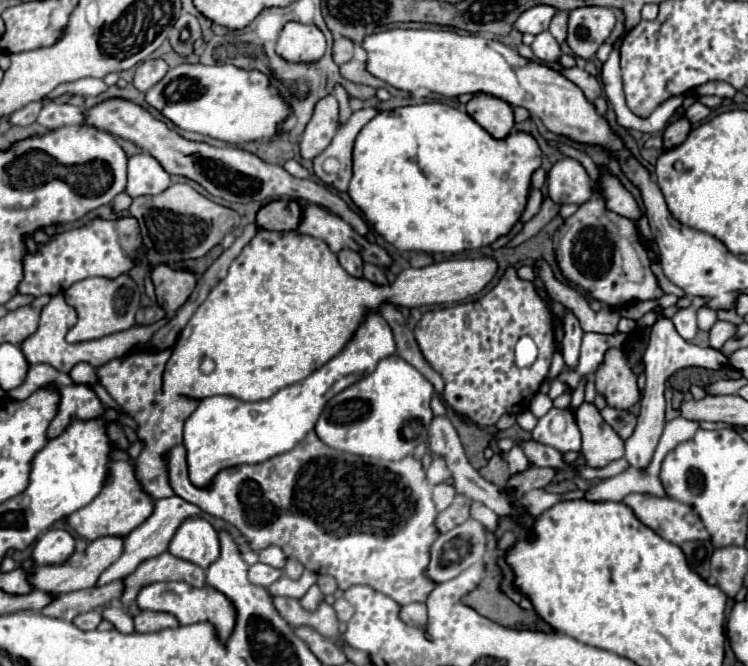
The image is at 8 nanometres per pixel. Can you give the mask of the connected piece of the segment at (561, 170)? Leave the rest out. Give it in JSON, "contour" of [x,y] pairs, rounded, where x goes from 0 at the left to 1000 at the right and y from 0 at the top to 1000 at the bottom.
{"contour":[[[762,236],[741,245],[733,257],[733,296],[741,305],[778,308],[791,296],[791,278],[783,254]]]}

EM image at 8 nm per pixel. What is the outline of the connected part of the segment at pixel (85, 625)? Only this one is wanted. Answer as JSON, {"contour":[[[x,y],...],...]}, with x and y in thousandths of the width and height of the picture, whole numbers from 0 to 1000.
{"contour":[[[118,917],[118,920],[110,920],[110,923],[104,923],[96,935],[104,941],[104,944],[110,944],[110,947],[118,947],[118,944],[128,944],[131,938],[134,938],[134,932],[136,932],[136,920],[134,917]]]}

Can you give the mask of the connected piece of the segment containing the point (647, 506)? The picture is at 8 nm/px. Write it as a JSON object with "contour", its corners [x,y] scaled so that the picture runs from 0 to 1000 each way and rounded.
{"contour":[[[837,743],[832,749],[848,773],[872,797],[877,797],[885,809],[909,818],[914,812],[947,812],[949,803],[933,776],[933,770],[909,752],[896,746],[880,749],[874,743]]]}

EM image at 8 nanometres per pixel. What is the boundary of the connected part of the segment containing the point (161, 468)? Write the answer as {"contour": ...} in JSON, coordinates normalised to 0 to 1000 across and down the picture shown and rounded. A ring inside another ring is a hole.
{"contour":[[[182,524],[182,527],[171,530],[174,536],[150,539],[147,545],[128,554],[134,578],[147,590],[147,596],[160,611],[166,611],[179,626],[179,632],[184,638],[182,653],[193,665],[193,671],[190,671],[184,689],[179,692],[179,707],[182,707],[182,719],[184,719],[190,737],[195,737],[203,749],[219,749],[219,746],[233,743],[233,737],[225,725],[222,692],[217,686],[227,671],[233,671],[235,665],[243,665],[246,632],[265,611],[265,602],[251,599],[251,596],[241,596],[238,602],[233,602],[227,608],[217,605],[217,560],[219,560],[219,548],[222,548],[227,530],[230,530],[230,524],[222,524],[214,530]]]}

